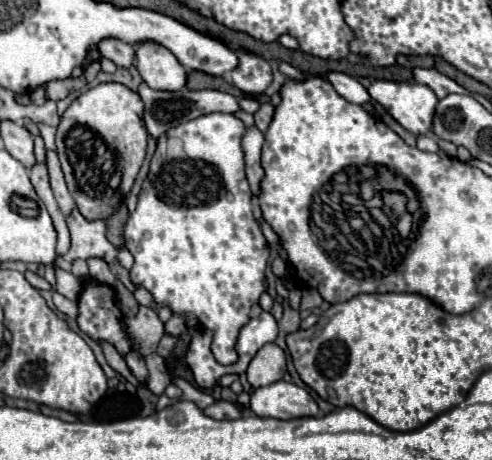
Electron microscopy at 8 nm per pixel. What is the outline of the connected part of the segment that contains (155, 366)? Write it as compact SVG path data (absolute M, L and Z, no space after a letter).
M156 352L144 358L148 369L147 387L155 395L160 396L171 383L171 377L166 368L164 358Z

